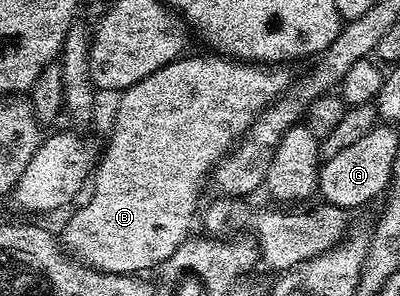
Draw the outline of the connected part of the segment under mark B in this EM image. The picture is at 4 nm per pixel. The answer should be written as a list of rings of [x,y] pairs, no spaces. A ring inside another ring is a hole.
[[[184,56],[178,62],[170,62],[163,70],[153,72],[153,76],[145,76],[145,80],[133,84],[129,89],[122,91],[118,95],[119,107],[116,108],[115,119],[111,122],[111,135],[107,138],[107,147],[101,150],[101,157],[98,159],[93,171],[93,181],[89,186],[91,199],[80,210],[72,212],[71,219],[64,224],[63,234],[61,233],[62,245],[80,262],[84,262],[85,265],[93,267],[94,270],[100,270],[106,274],[142,275],[147,272],[143,270],[153,269],[152,271],[154,271],[156,268],[162,267],[163,262],[169,260],[169,256],[173,256],[173,252],[177,252],[177,248],[181,248],[184,240],[192,237],[191,225],[194,222],[196,225],[197,211],[200,209],[199,193],[202,192],[203,186],[205,190],[208,185],[212,170],[238,143],[239,139],[247,133],[249,127],[255,123],[257,115],[265,107],[270,106],[276,98],[286,94],[293,82],[293,77],[291,78],[290,72],[287,71],[290,69],[283,64],[241,62],[226,56],[211,57],[215,58],[190,58],[190,56]]]

